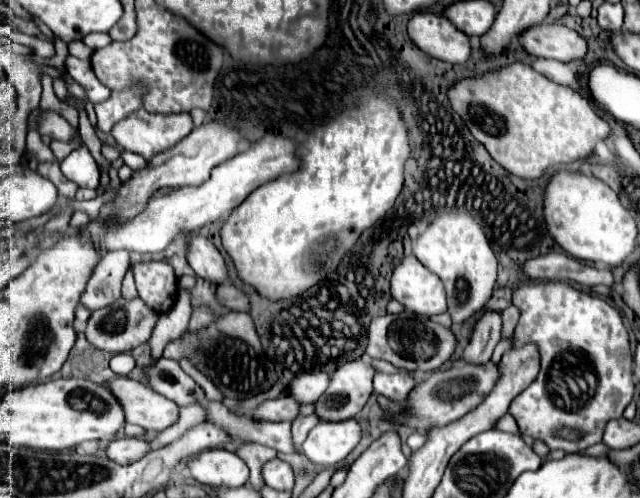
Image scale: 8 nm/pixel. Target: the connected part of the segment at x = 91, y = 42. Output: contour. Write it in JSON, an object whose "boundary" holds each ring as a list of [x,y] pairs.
{"boundary":[[[93,32],[93,34],[83,36],[83,42],[85,42],[89,48],[97,50],[97,48],[107,46],[107,44],[111,42],[111,38],[109,38],[109,34],[105,34],[105,32]]]}

